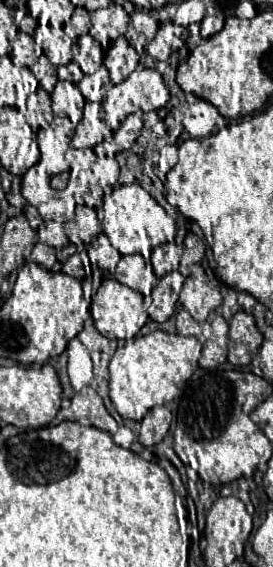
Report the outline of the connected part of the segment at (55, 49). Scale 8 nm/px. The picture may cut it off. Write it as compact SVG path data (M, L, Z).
M37 26L33 34L35 42L43 48L43 54L49 58L53 66L69 64L73 54L73 42L71 38L63 32L63 28L51 28L51 26Z

